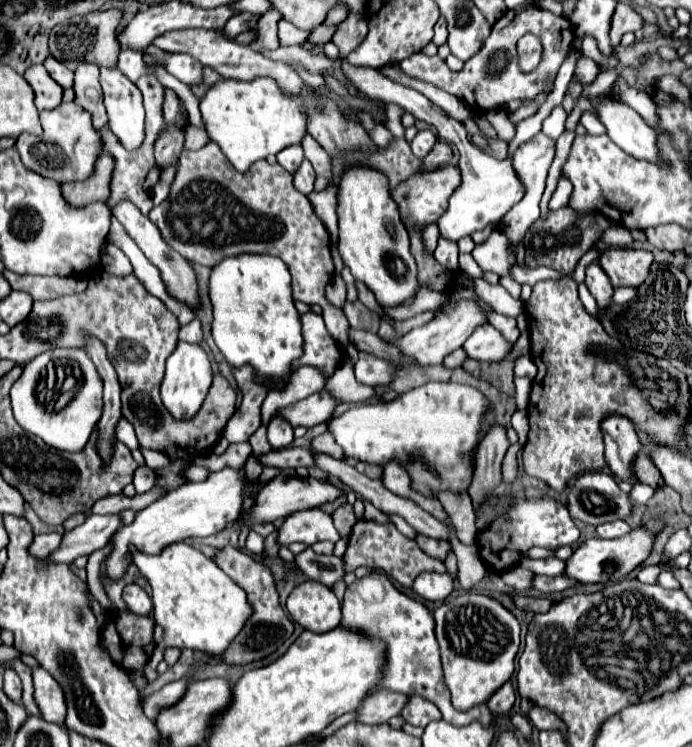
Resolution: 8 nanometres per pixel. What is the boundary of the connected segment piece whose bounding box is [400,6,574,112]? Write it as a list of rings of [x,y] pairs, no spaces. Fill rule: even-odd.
[[[524,6],[524,8],[508,10],[492,26],[492,32],[490,32],[488,40],[484,40],[484,48],[480,50],[480,54],[476,54],[472,60],[468,60],[460,72],[452,72],[446,66],[446,62],[440,60],[440,56],[428,58],[422,52],[418,52],[416,56],[410,56],[408,60],[402,60],[400,68],[410,78],[430,82],[436,88],[458,96],[474,112],[480,112],[480,110],[486,112],[492,108],[506,106],[512,100],[532,100],[540,94],[550,94],[554,90],[554,78],[556,78],[562,62],[570,54],[570,50],[564,50],[564,46],[570,46],[572,40],[574,40],[574,32],[570,28],[570,22],[564,16],[554,16],[552,12],[542,10],[538,6]],[[528,32],[542,40],[544,60],[540,62],[540,68],[536,68],[530,74],[524,74],[518,68],[516,42]]]

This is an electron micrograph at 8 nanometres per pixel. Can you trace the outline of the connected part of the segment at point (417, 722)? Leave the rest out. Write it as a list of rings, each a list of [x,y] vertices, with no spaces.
[[[410,696],[408,704],[404,706],[402,718],[404,718],[408,724],[426,728],[430,722],[440,720],[442,714],[440,714],[440,710],[438,710],[430,700],[426,700],[426,698],[422,698],[422,696]]]

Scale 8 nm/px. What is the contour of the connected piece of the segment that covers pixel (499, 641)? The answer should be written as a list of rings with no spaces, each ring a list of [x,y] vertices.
[[[466,592],[448,598],[434,610],[436,638],[442,654],[444,678],[456,710],[486,704],[488,698],[510,680],[520,646],[520,624],[500,602],[484,594]]]

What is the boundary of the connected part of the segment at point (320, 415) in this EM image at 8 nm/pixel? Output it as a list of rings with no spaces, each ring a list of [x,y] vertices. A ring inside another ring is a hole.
[[[324,390],[320,394],[312,394],[300,402],[294,402],[286,408],[280,408],[276,416],[288,420],[290,426],[314,426],[320,422],[326,422],[332,416],[332,410],[336,406],[336,400],[326,394]]]

